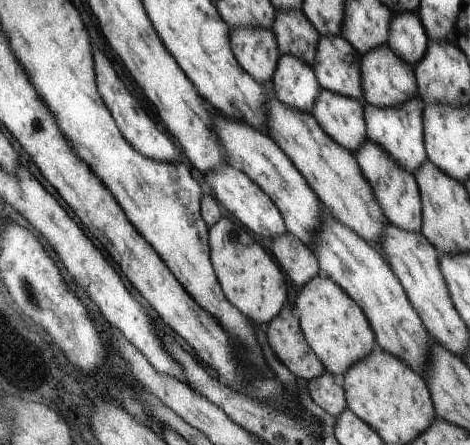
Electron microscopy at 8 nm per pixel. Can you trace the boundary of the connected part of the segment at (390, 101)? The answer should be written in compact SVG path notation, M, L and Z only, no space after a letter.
M383 45L364 54L362 57L362 90L364 101L378 108L392 108L401 106L405 102L419 97L416 72L411 64L405 63L392 48Z

